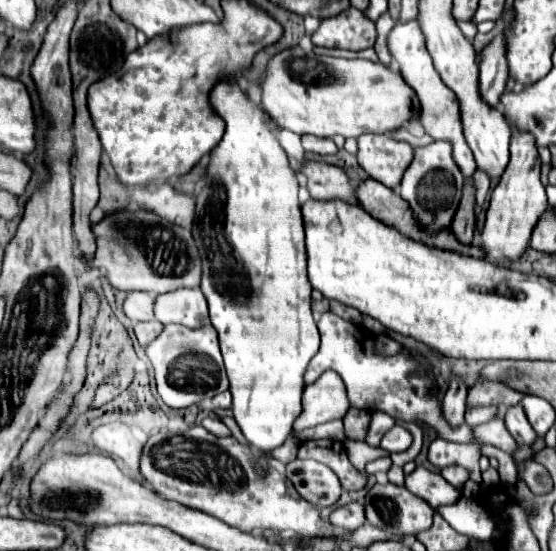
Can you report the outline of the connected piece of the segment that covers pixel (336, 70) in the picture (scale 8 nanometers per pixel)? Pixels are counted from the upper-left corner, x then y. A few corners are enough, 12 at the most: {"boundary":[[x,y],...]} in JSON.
{"boundary":[[283,49],[261,81],[297,135],[391,133],[415,91],[367,59]]}

